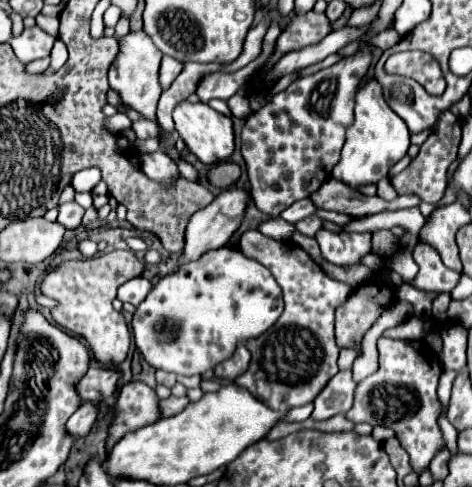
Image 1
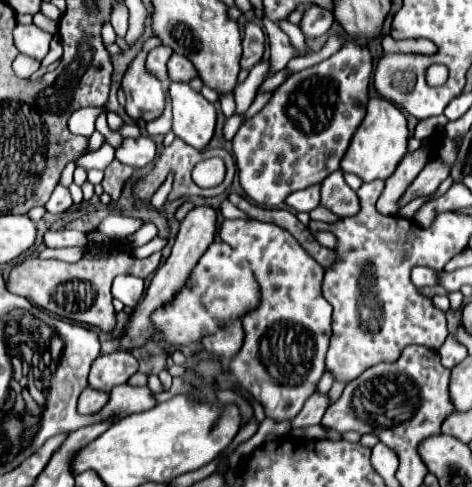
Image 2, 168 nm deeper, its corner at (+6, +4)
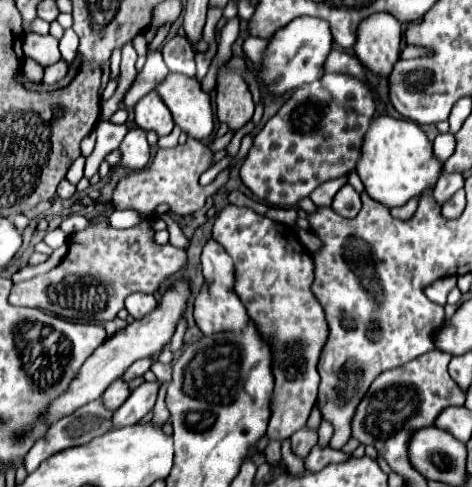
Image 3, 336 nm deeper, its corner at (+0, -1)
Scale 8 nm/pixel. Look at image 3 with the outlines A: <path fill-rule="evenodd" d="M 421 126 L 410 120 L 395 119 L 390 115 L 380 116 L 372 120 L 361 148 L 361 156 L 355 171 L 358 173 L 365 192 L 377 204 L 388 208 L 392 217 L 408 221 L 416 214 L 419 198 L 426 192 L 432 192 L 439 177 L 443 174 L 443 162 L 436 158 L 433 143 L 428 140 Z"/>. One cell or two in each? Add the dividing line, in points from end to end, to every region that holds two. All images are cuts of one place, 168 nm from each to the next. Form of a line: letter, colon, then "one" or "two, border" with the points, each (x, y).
A: two, border (418, 198), (416, 196), (399, 207), (394, 207), (390, 210)

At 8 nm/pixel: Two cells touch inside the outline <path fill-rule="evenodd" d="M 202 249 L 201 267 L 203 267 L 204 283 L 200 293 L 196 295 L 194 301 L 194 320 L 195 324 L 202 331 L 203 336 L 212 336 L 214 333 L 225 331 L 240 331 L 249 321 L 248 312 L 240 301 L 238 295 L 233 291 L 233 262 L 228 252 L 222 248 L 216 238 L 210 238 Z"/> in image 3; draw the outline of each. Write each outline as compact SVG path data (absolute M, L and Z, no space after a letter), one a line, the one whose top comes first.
M212 236L203 248L201 267L204 281L211 285L211 294L220 296L225 290L233 290L233 262L228 252Z
M204 282L194 301L195 324L203 336L225 331L240 331L249 321L248 312L233 290L225 290L220 296L211 294L211 285Z

